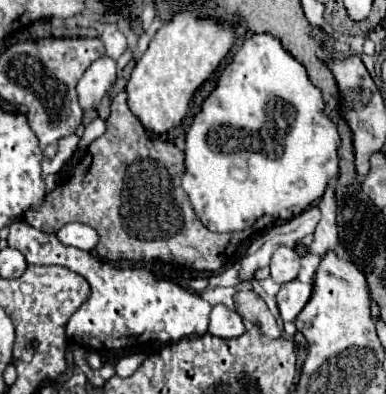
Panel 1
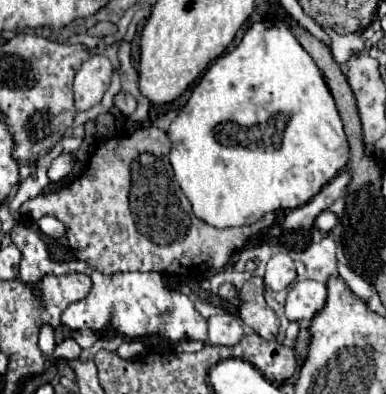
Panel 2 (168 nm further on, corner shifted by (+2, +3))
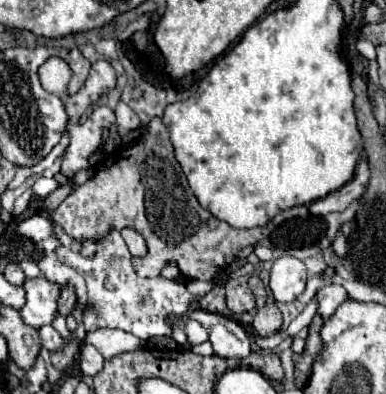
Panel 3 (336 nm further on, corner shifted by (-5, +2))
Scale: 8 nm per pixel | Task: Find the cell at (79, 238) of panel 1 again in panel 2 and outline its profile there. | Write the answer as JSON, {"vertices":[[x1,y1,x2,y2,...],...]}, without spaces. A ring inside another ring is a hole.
{"vertices":[[44,216,36,224,38,224,38,228,40,228,42,234,46,234,50,238,56,238,56,240,64,238,66,232,68,232,68,228,64,228,64,224,60,224,60,220,56,220,54,216]]}

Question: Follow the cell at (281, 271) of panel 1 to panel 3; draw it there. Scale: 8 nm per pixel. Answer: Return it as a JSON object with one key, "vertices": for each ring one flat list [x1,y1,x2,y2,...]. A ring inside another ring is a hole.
{"vertices":[[285,255,277,259,271,267,271,279,269,287,279,303,291,303,295,301,303,289,305,289,305,263,297,257]]}

